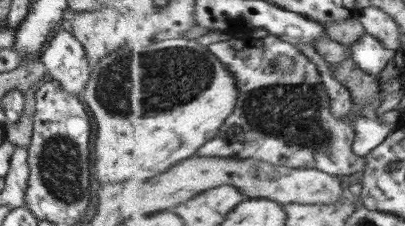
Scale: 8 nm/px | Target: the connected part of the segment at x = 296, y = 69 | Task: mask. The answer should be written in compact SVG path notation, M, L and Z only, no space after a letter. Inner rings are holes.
M268 34L255 38L234 39L211 43L208 46L218 58L225 62L235 74L239 86L238 106L233 115L223 123L222 130L211 141L204 144L197 156L221 156L231 159L257 159L271 162L280 167L319 169L335 176L351 176L356 172L364 172L367 168L367 158L357 156L353 143L357 138L357 130L353 128L353 114L345 120L337 118L331 112L331 100L321 73L314 64L293 44L281 38ZM279 55L293 57L293 70L289 74L279 72L275 67L275 59Z

